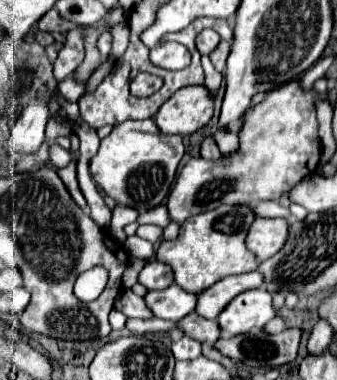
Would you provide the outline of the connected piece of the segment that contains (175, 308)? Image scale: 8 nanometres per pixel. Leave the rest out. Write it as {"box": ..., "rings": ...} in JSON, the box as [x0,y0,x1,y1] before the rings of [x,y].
{"box":[145,285,197,323],"rings":[[[171,285],[161,291],[149,291],[145,295],[145,301],[155,317],[179,323],[183,317],[195,311],[197,295],[183,291],[179,285]]]}

